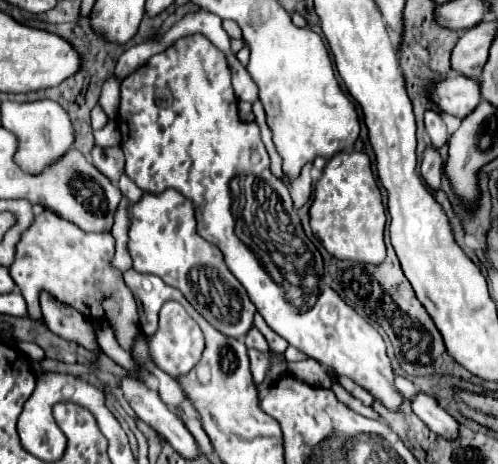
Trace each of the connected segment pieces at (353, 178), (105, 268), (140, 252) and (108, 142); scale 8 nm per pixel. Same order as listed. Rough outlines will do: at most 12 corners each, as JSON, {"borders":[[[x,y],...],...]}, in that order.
{"borders":[[[367,154],[315,184],[313,234],[331,256],[385,260],[387,216]],[[51,210],[21,236],[11,278],[29,318],[39,296],[139,334],[133,292],[111,264],[111,232]],[[121,176],[133,268],[241,340],[255,306],[191,200]],[[115,122],[95,132],[95,144],[109,148],[121,142]]]}

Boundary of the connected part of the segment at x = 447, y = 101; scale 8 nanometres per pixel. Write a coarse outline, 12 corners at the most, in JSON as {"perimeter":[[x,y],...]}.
{"perimeter":[[457,72],[429,88],[443,112],[465,118],[481,82]]}

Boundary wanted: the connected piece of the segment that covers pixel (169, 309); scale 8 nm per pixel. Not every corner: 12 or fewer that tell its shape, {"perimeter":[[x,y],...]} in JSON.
{"perimeter":[[177,302],[149,336],[153,362],[187,374],[205,350],[203,332]]}

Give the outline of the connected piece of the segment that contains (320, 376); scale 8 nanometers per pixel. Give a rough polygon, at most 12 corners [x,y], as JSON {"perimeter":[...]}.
{"perimeter":[[315,360],[289,362],[289,372],[311,386],[329,388],[325,368]]}

